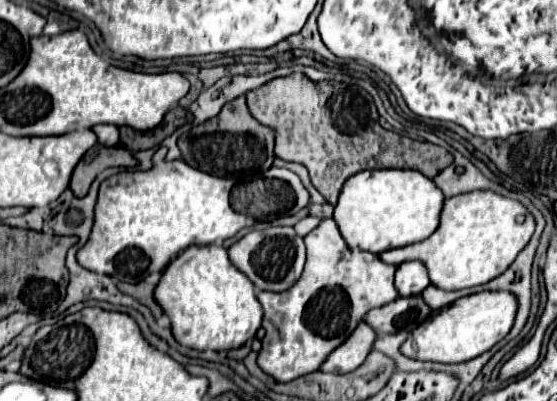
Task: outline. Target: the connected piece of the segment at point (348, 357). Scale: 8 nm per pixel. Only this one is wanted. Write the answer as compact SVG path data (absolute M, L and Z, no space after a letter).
M360 322L352 336L348 336L348 342L344 342L344 346L338 346L338 350L332 350L332 354L328 354L324 366L320 366L320 372L346 374L350 370L356 370L370 354L374 340L376 332L366 322Z

